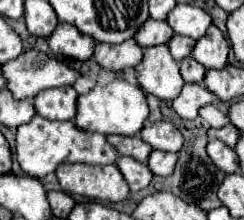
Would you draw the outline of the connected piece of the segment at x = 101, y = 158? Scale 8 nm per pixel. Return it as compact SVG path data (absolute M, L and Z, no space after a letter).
M40 115L26 125L20 125L16 131L16 159L22 171L30 177L44 177L56 171L62 163L84 163L84 165L110 165L116 163L118 153L108 145L102 133L90 133L86 129L78 129L74 121L48 121Z

